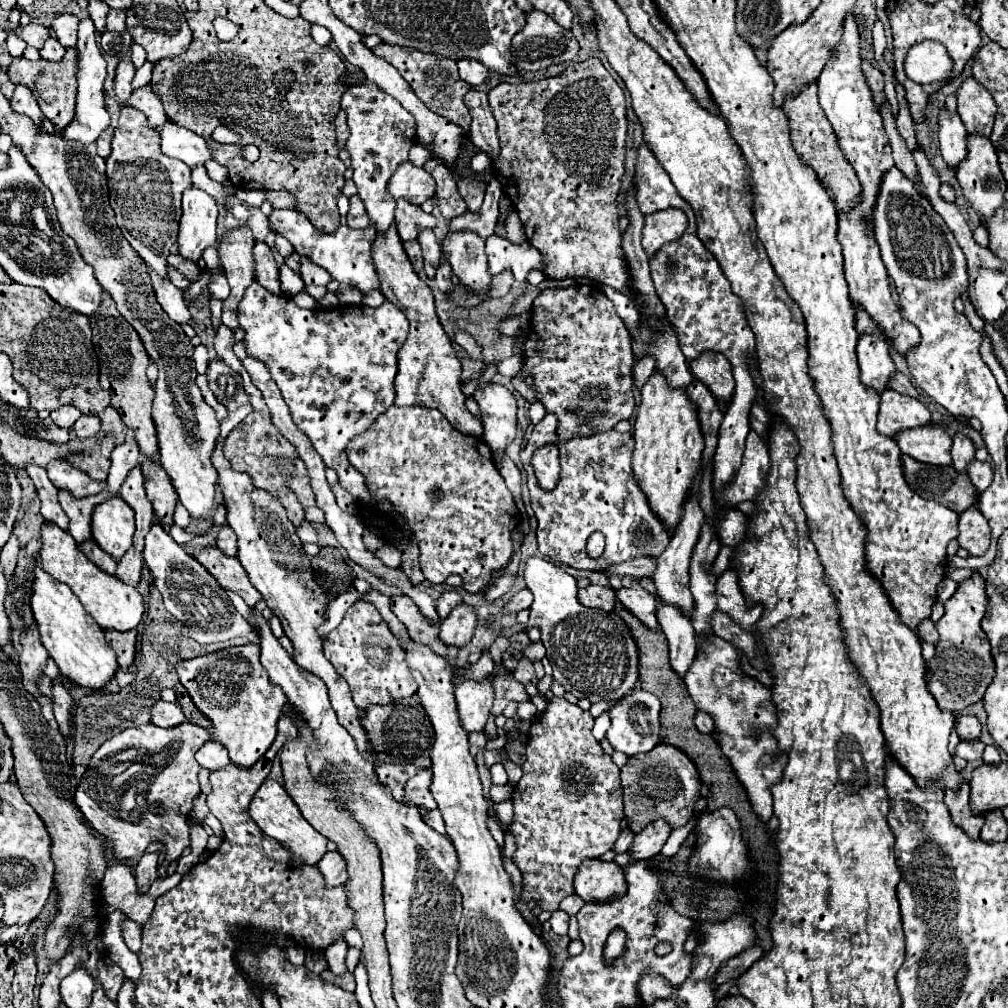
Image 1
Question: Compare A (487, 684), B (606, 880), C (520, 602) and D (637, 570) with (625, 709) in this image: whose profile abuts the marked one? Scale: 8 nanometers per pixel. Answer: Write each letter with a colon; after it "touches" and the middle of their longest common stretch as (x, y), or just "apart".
A: apart
B: apart
C: apart
D: apart

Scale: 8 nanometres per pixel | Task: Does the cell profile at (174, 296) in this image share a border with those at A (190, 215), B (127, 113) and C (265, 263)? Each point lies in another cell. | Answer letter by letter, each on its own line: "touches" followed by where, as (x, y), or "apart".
A: apart
B: touches (158, 274)
C: apart

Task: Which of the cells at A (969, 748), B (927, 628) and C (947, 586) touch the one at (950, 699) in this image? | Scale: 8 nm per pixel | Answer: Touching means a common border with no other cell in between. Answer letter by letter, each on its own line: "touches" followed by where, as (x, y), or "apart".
A: apart
B: touches (938, 633)
C: touches (953, 593)

